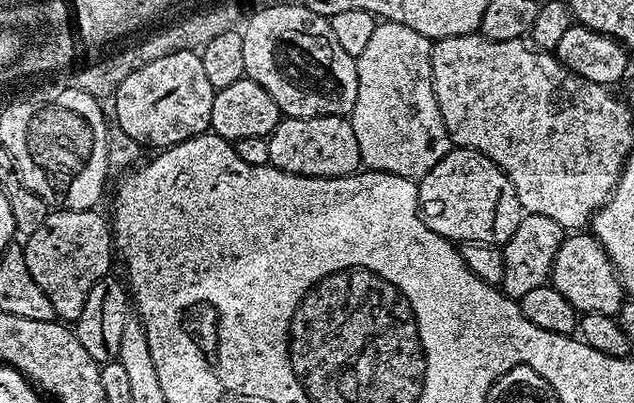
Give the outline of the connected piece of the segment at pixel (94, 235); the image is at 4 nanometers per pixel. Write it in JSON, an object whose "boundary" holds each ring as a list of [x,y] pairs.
{"boundary":[[[54,209],[43,220],[43,224],[29,238],[24,239],[23,249],[27,268],[31,268],[31,276],[35,276],[35,284],[47,292],[47,300],[51,300],[51,308],[55,308],[57,318],[62,323],[76,323],[79,312],[83,312],[83,304],[87,304],[87,292],[100,278],[110,273],[109,265],[115,262],[115,235],[111,229],[110,219],[92,210],[58,210]]]}

